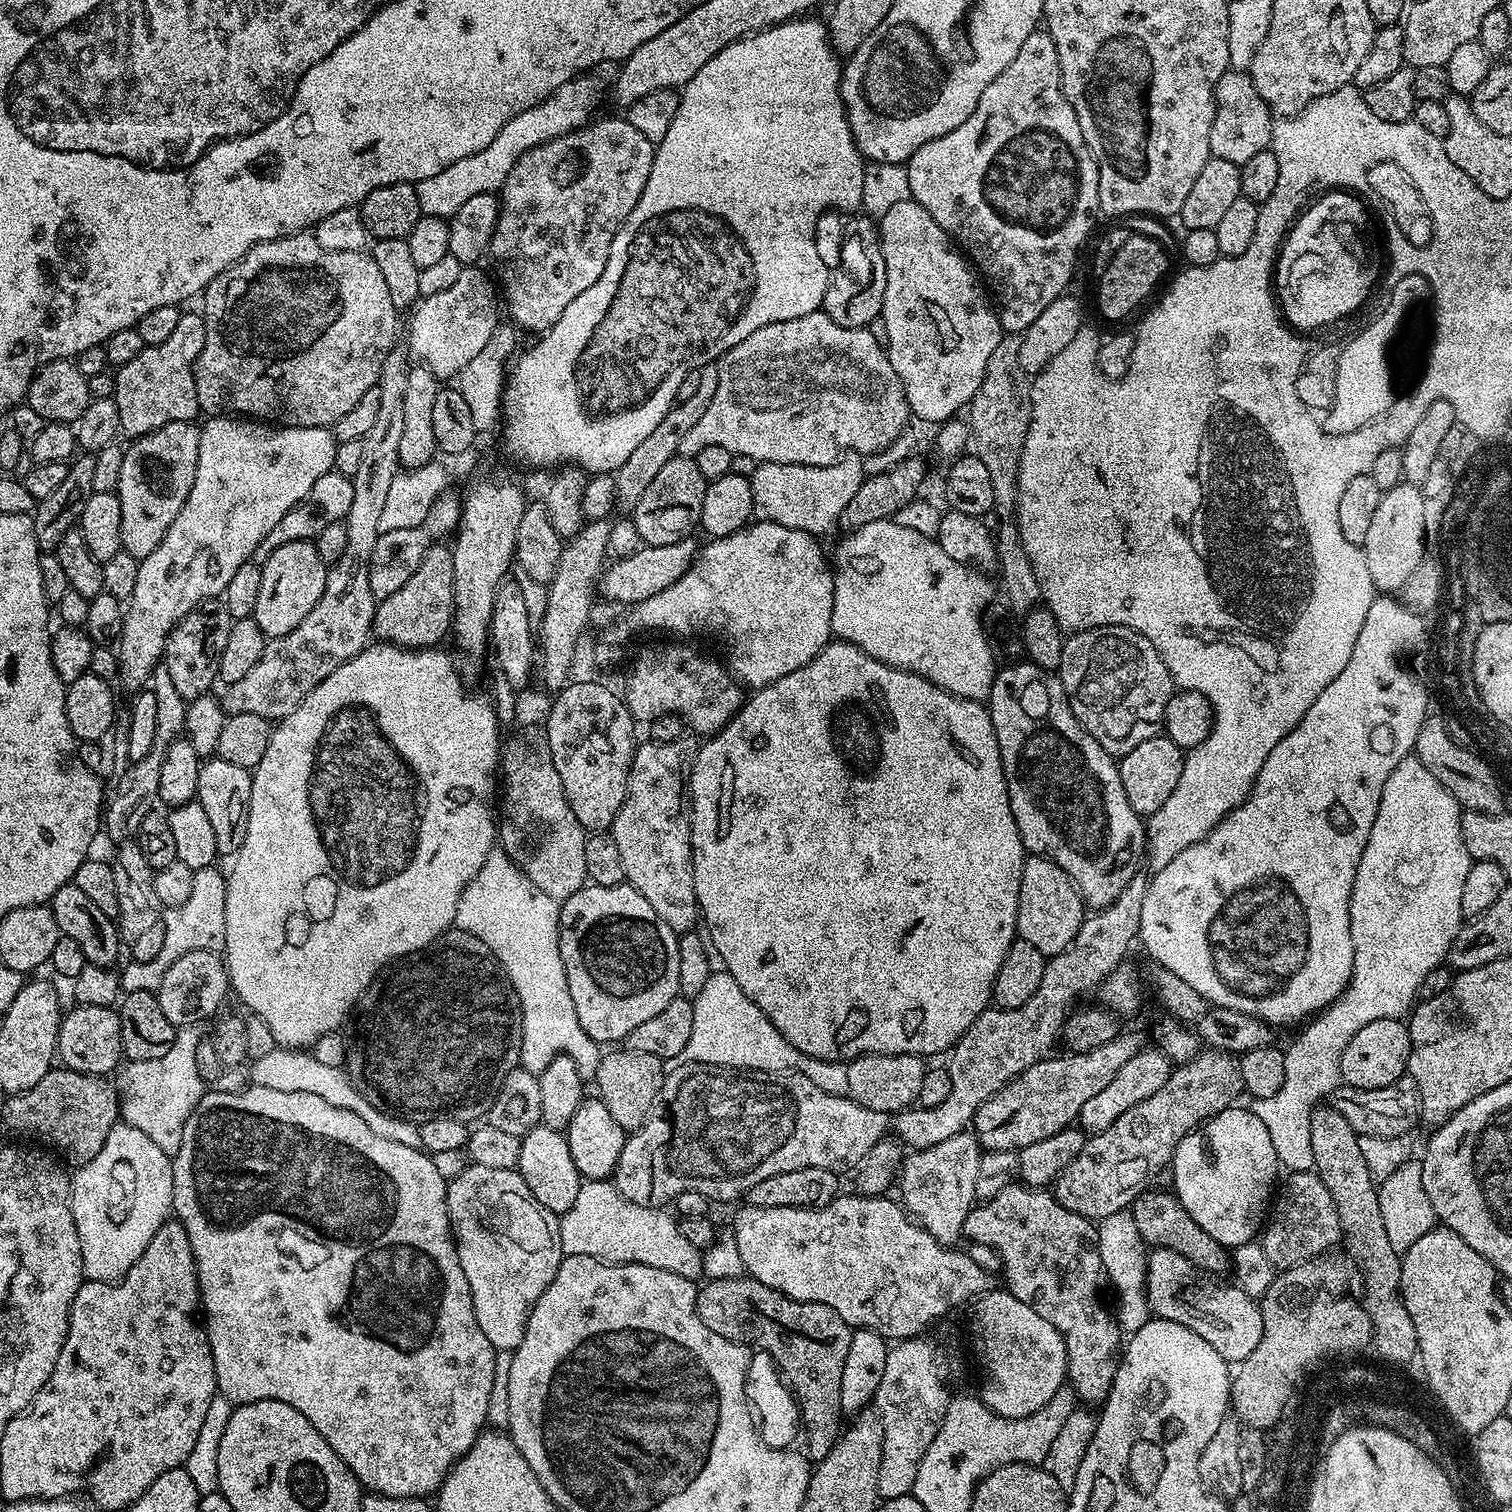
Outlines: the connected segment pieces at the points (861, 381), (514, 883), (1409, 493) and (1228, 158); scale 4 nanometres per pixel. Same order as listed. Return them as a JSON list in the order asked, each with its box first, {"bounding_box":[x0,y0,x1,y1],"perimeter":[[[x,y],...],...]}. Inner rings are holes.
[{"bounding_box":[679,310,910,466],"perimeter":[[[823,310],[811,312],[802,318],[794,318],[786,322],[774,322],[770,326],[762,326],[750,334],[738,346],[734,346],[729,352],[725,352],[719,361],[720,381],[718,390],[714,390],[714,398],[710,398],[710,407],[706,409],[706,414],[698,418],[698,422],[682,438],[680,443],[679,455],[695,458],[698,450],[703,450],[706,446],[722,446],[730,450],[733,456],[738,454],[750,454],[757,462],[782,462],[783,464],[801,464],[802,466],[830,466],[839,460],[845,450],[851,450],[856,454],[880,452],[896,440],[901,433],[908,428],[910,413],[908,410],[908,399],[904,393],[902,382],[890,366],[885,345],[876,341],[876,336],[868,328],[847,328],[838,326],[838,322],[831,320]]]},{"bounding_box":[455,850,602,1078],"perimeter":[[[494,850],[486,858],[482,870],[474,874],[468,885],[462,890],[456,907],[455,927],[462,932],[474,934],[496,956],[507,976],[509,984],[519,985],[520,972],[524,972],[524,988],[516,988],[516,997],[520,1003],[520,1021],[522,1022],[522,1046],[520,1047],[519,1067],[539,1074],[554,1062],[556,1056],[574,1058],[581,1076],[592,1078],[596,1075],[596,1067],[602,1055],[601,1045],[582,1030],[582,1022],[578,1022],[578,1014],[574,1010],[574,998],[570,998],[570,990],[566,986],[566,970],[562,966],[560,953],[560,904],[550,894],[546,894],[526,878],[524,871],[515,864],[508,853]]]},{"bounding_box":[1362,482,1428,593],"perimeter":[[[1407,482],[1389,488],[1381,495],[1378,510],[1374,510],[1374,519],[1362,545],[1366,566],[1370,566],[1370,578],[1377,593],[1399,593],[1426,555],[1424,531],[1428,528],[1428,516],[1424,513],[1424,505],[1426,499],[1421,489]]]},{"bounding_box":[1210,70,1274,164],"perimeter":[[[1229,70],[1216,83],[1216,113],[1214,126],[1210,126],[1212,156],[1226,162],[1245,164],[1254,154],[1269,151],[1272,143],[1274,113],[1258,94],[1252,77],[1244,70]]]}]

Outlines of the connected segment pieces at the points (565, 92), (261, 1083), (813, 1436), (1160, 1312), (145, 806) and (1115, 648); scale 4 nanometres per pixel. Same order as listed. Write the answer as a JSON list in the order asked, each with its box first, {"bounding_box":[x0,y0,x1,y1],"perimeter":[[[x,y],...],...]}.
[{"bounding_box":[416,70,604,218],"perimeter":[[[593,70],[580,76],[570,78],[570,82],[562,82],[554,94],[550,94],[538,106],[530,106],[530,110],[522,110],[518,118],[510,118],[502,130],[498,130],[498,138],[486,146],[486,150],[478,150],[478,154],[470,154],[470,158],[461,158],[454,166],[446,166],[446,170],[434,174],[430,178],[416,181],[418,206],[425,216],[443,216],[450,218],[468,199],[487,192],[495,193],[506,182],[510,170],[534,146],[550,142],[577,128],[585,127],[593,119],[592,111],[600,104],[604,96],[603,71]]]},{"bounding_box":[250,1047,420,1148],"perimeter":[[[276,1047],[270,1050],[270,1054],[266,1054],[263,1058],[252,1060],[252,1076],[250,1072],[250,1080],[257,1088],[269,1088],[270,1090],[286,1090],[286,1094],[318,1094],[318,1098],[325,1099],[332,1106],[338,1106],[342,1110],[350,1110],[356,1112],[358,1118],[362,1118],[362,1122],[366,1122],[366,1126],[370,1126],[370,1130],[374,1130],[374,1134],[382,1134],[382,1138],[390,1138],[390,1142],[402,1142],[402,1146],[410,1146],[411,1148],[420,1148],[420,1129],[417,1125],[411,1124],[410,1121],[402,1119],[400,1116],[394,1116],[391,1112],[383,1108],[375,1108],[364,1095],[358,1094],[358,1088],[350,1079],[344,1068],[335,1068],[334,1066],[326,1066],[322,1062],[318,1062],[318,1058],[314,1058],[311,1051],[297,1050],[294,1048]]]},{"bounding_box":[696,1274,853,1461],"perimeter":[[[747,1274],[708,1280],[705,1285],[696,1294],[696,1312],[702,1322],[714,1334],[722,1334],[722,1338],[738,1340],[772,1356],[799,1405],[802,1443],[808,1447],[809,1461],[826,1458],[842,1431],[842,1366],[850,1350],[853,1329],[830,1306],[791,1300]]]},{"bounding_box":[1146,1248,1264,1362],"perimeter":[[[1152,1248],[1148,1254],[1146,1286],[1148,1306],[1153,1317],[1178,1322],[1192,1328],[1198,1338],[1206,1338],[1218,1354],[1229,1362],[1244,1360],[1264,1337],[1264,1322],[1259,1303],[1239,1286],[1227,1288],[1216,1278],[1200,1278],[1198,1270],[1182,1254],[1165,1248]]]},{"bounding_box":[102,666,189,842],"perimeter":[[[158,666],[152,671],[150,691],[152,691],[156,700],[156,721],[158,722],[158,726],[154,730],[152,752],[146,754],[146,758],[129,763],[128,769],[115,781],[116,793],[113,796],[111,793],[110,799],[102,812],[103,831],[105,833],[108,831],[116,839],[116,842],[124,842],[135,837],[136,827],[140,825],[140,820],[146,818],[146,814],[150,814],[157,807],[159,778],[161,777],[164,755],[167,748],[175,740],[179,740],[185,735],[184,727],[186,726],[189,701],[184,700],[182,694],[178,694],[173,680],[170,679],[170,670]]]},{"bounding_box":[1058,626,1174,758],"perimeter":[[[1126,626],[1073,632],[1062,646],[1058,675],[1080,725],[1114,758],[1134,750],[1146,738],[1161,735],[1161,721],[1174,685],[1166,662],[1142,634]]]}]

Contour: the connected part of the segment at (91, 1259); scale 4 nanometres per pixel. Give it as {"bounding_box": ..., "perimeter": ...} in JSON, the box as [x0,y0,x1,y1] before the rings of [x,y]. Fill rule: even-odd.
{"bounding_box":[71,1122,172,1284],"perimeter":[[[117,1122],[110,1130],[102,1150],[90,1158],[90,1162],[79,1165],[71,1173],[72,1213],[74,1226],[78,1230],[78,1242],[82,1246],[82,1266],[89,1280],[111,1284],[120,1280],[142,1258],[142,1250],[150,1246],[154,1234],[163,1226],[172,1211],[172,1162],[163,1150],[142,1130],[123,1122]]]}

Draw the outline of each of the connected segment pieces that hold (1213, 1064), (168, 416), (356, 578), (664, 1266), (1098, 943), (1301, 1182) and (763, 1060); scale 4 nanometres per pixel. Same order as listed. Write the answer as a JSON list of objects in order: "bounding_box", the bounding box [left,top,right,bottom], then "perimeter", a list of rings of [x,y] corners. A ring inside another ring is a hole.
[{"bounding_box":[1055,1052,1243,1222],"perimeter":[[[1197,1052],[1194,1059],[1173,1067],[1162,1090],[1138,1102],[1138,1106],[1130,1106],[1130,1110],[1126,1110],[1118,1122],[1106,1126],[1106,1130],[1085,1139],[1082,1154],[1062,1170],[1055,1182],[1056,1200],[1062,1202],[1066,1210],[1074,1210],[1074,1214],[1082,1214],[1093,1222],[1131,1209],[1155,1173],[1173,1163],[1179,1143],[1219,1112],[1233,1107],[1243,1092],[1240,1061],[1233,1053]]]},{"bounding_box":[115,311,206,438],"perimeter":[[[185,311],[178,327],[158,346],[146,346],[131,362],[115,369],[118,422],[128,438],[145,436],[170,422],[195,421],[201,415],[196,389],[196,359],[206,342],[206,322],[199,311]]]},{"bounding_box":[222,346,410,722],"perimeter":[[[393,346],[386,354],[380,371],[378,385],[382,394],[382,403],[378,406],[378,419],[370,434],[362,440],[362,459],[358,461],[358,474],[352,477],[354,499],[344,519],[346,526],[346,551],[342,558],[328,569],[326,586],[322,598],[302,618],[302,622],[290,634],[273,636],[254,666],[239,682],[227,685],[223,690],[222,707],[228,716],[234,714],[258,714],[270,722],[279,722],[290,715],[338,666],[369,647],[372,636],[372,619],[376,613],[376,595],[370,590],[368,559],[374,554],[374,542],[380,537],[378,521],[386,503],[396,473],[402,465],[398,458],[398,442],[402,442],[404,417],[402,409],[406,403],[406,378],[410,367],[410,353],[407,347]]]},{"bounding_box":[559,1179,704,1282],"perimeter":[[[611,1179],[607,1180],[584,1180],[578,1190],[578,1198],[574,1198],[574,1206],[570,1206],[570,1210],[566,1210],[559,1217],[560,1221],[560,1241],[562,1242],[562,1250],[565,1256],[589,1256],[595,1260],[602,1260],[606,1264],[641,1264],[642,1266],[654,1266],[658,1270],[670,1270],[670,1274],[682,1274],[682,1278],[696,1282],[704,1276],[704,1254],[702,1249],[694,1246],[682,1235],[680,1229],[680,1220],[677,1219],[671,1211],[665,1210],[660,1206],[647,1204],[646,1206],[638,1206],[634,1202],[630,1202],[617,1190],[615,1183]]]},{"bounding_box":[896,910,1142,1150],"perimeter":[[[1098,910],[1093,911],[1091,914],[1085,915],[1082,926],[1078,930],[1078,934],[1074,938],[1074,942],[1070,942],[1070,946],[1066,946],[1066,950],[1062,950],[1058,954],[1047,957],[1044,962],[1044,973],[1042,974],[1042,982],[1038,982],[1038,990],[1034,990],[1034,995],[1027,1002],[1022,1002],[1022,1006],[1017,1008],[997,1008],[995,1006],[989,1006],[985,1008],[984,1013],[977,1018],[973,1024],[970,1026],[970,1030],[966,1030],[966,1034],[962,1034],[962,1038],[958,1041],[953,1048],[950,1050],[949,1058],[946,1061],[946,1067],[948,1073],[950,1074],[950,1095],[940,1103],[939,1106],[934,1106],[933,1108],[921,1108],[919,1106],[913,1106],[901,1113],[899,1113],[898,1119],[900,1120],[896,1124],[896,1128],[900,1131],[898,1133],[899,1139],[903,1141],[909,1149],[917,1150],[930,1146],[937,1146],[940,1142],[945,1141],[948,1138],[954,1138],[955,1135],[963,1133],[965,1129],[969,1127],[976,1119],[976,1112],[982,1106],[982,1102],[986,1102],[992,1097],[998,1090],[1005,1088],[1009,1082],[1014,1078],[1018,1078],[1023,1072],[1030,1066],[1034,1066],[1040,1060],[1045,1059],[1048,1047],[1055,1042],[1056,1036],[1061,1035],[1062,1029],[1064,1027],[1064,1021],[1067,1020],[1069,1012],[1073,1011],[1077,1007],[1076,999],[1079,996],[1084,996],[1087,992],[1095,993],[1099,989],[1101,982],[1103,982],[1106,977],[1108,977],[1113,970],[1119,966],[1119,964],[1125,963],[1126,957],[1124,956],[1128,952],[1128,947],[1133,943],[1137,943],[1140,934],[1140,923],[1142,922],[1142,916],[1101,916]]]},{"bounding_box":[1262,1171,1342,1270],"perimeter":[[[1315,1171],[1293,1172],[1287,1178],[1289,1180],[1285,1182],[1284,1189],[1279,1189],[1271,1205],[1270,1215],[1262,1232],[1264,1254],[1276,1270],[1292,1268],[1315,1256],[1331,1252],[1342,1240],[1334,1198],[1330,1198],[1330,1190],[1326,1190],[1319,1175]]]},{"bounding_box":[676,971,847,1096],"perimeter":[[[713,971],[712,976],[706,978],[706,986],[702,986],[702,994],[694,997],[692,1005],[694,1031],[690,1034],[690,1042],[686,1042],[686,1050],[676,1056],[676,1064],[691,1062],[696,1066],[743,1068],[746,1072],[769,1074],[800,1072],[810,1078],[814,1086],[826,1090],[826,1094],[843,1096],[847,1093],[847,1067],[839,1060],[810,1058],[802,1054],[802,1050],[786,1042],[778,1026],[774,1026],[774,1022],[770,1022],[770,1018],[766,1018],[766,1014],[762,1014],[762,1010],[758,1010],[758,1006],[754,1006],[750,998],[746,998],[746,994],[742,994],[742,986],[734,982],[729,972]]]}]

